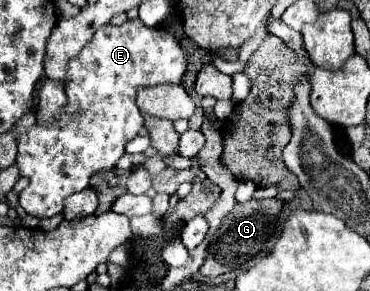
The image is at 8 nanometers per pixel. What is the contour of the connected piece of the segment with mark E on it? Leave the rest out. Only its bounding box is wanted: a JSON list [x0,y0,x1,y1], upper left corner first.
[17,19,187,219]

